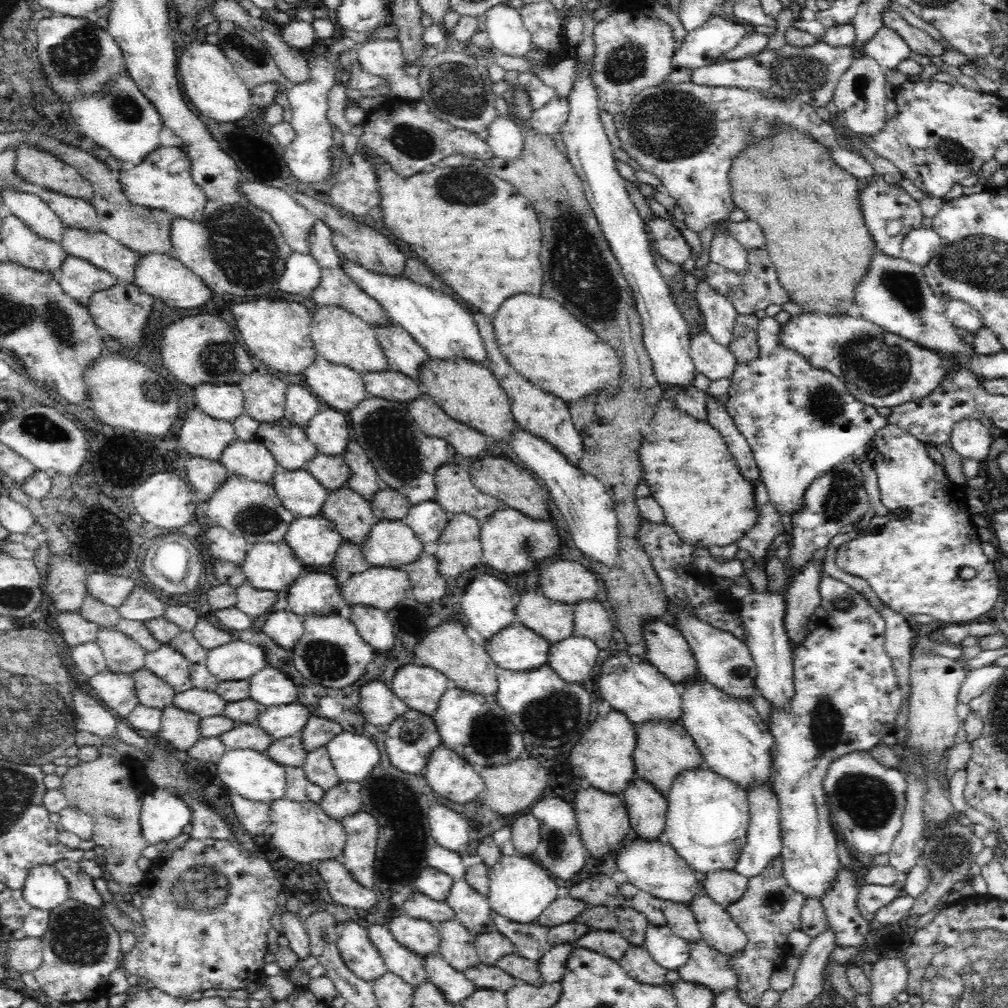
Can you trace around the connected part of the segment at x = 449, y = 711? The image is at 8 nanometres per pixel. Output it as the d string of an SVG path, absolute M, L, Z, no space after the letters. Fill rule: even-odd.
M460 688L448 689L442 693L438 708L431 717L441 736L441 744L453 749L472 765L508 764L510 760L522 758L520 754L524 746L528 746L524 744L522 733L508 718L504 707L493 696L482 696Z

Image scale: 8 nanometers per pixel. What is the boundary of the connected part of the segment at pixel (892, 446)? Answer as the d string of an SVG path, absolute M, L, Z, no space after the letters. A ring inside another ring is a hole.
M887 424L877 430L873 442L877 456L872 461L880 486L880 499L894 514L894 518L872 532L862 532L855 539L840 545L836 550L836 565L852 576L868 581L874 594L898 614L928 614L946 624L968 624L992 610L1000 594L1002 575L995 564L984 555L982 541L968 509L967 496L961 495L959 486L950 482L945 468L929 456L926 443L900 427ZM964 567L974 568L976 575L964 580L958 577Z

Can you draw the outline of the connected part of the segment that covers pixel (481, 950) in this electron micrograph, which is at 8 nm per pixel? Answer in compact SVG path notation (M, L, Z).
M500 931L478 934L474 938L480 962L486 966L496 966L503 956L514 954L514 943Z

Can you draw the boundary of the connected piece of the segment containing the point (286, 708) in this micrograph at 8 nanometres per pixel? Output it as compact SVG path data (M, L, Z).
M300 703L269 706L257 718L256 725L274 741L287 736L301 738L310 715L308 708Z

